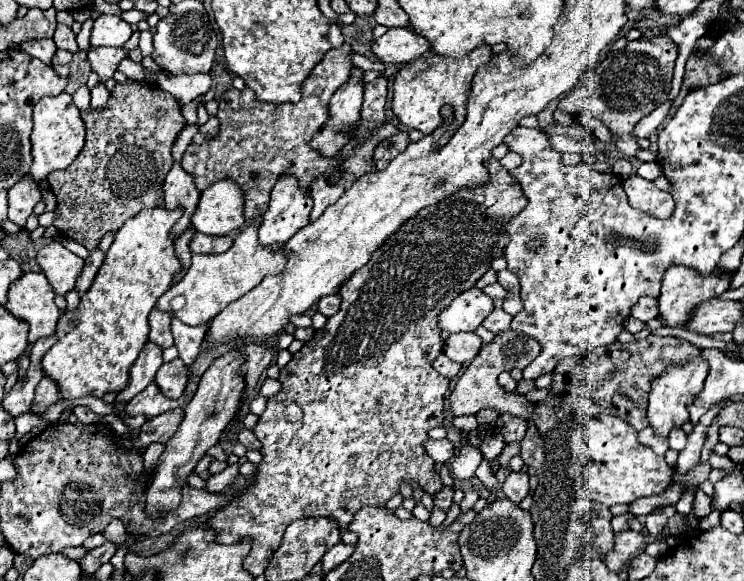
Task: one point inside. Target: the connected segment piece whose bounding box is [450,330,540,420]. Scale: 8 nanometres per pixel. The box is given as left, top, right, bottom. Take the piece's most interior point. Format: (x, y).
(477, 389)

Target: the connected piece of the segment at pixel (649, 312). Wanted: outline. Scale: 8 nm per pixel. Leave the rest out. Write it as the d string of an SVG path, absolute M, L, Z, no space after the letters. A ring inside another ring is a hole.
M648 296L640 298L636 302L636 306L632 308L632 316L642 320L642 322L650 322L652 318L656 318L658 316L658 302L656 302L656 298L648 298Z

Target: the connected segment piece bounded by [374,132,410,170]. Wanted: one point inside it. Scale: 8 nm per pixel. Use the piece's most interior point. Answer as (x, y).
(390, 148)

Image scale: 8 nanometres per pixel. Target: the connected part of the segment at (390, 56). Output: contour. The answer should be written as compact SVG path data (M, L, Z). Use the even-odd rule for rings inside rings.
M390 28L384 36L372 42L372 52L384 64L412 62L430 52L430 42L414 32L414 28Z

